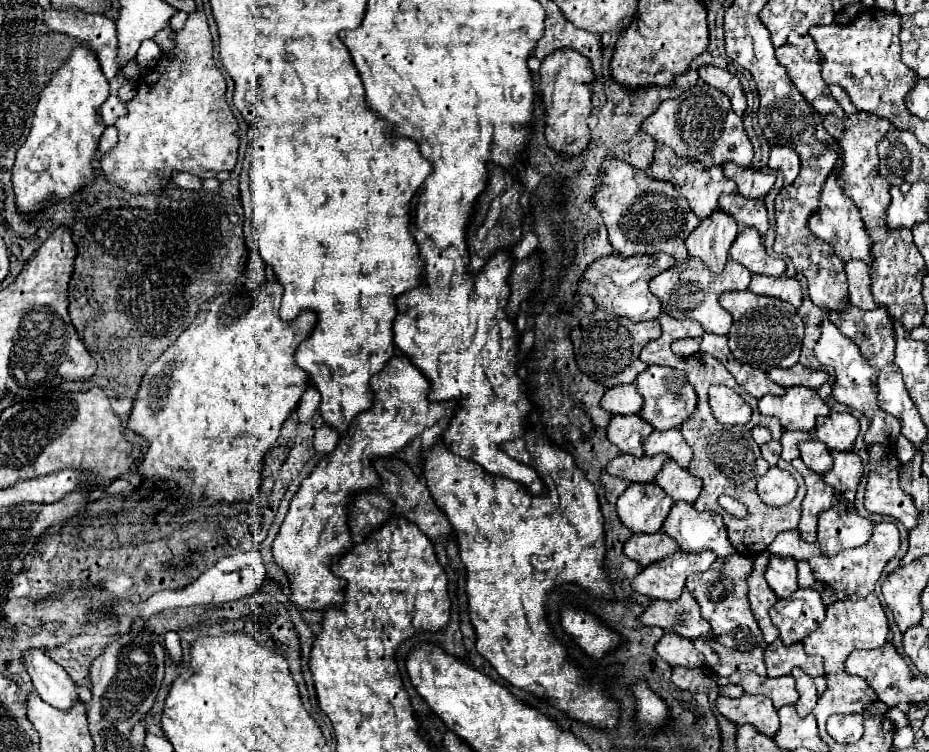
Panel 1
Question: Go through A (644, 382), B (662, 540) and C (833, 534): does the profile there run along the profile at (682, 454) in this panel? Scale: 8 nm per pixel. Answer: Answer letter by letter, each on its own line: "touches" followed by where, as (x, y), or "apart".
A: touches (666, 429)
B: apart
C: apart

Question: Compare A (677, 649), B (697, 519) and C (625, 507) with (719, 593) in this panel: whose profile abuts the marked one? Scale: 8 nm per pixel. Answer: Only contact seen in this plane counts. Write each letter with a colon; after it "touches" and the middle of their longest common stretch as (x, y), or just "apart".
A: apart
B: touches (727, 555)
C: apart

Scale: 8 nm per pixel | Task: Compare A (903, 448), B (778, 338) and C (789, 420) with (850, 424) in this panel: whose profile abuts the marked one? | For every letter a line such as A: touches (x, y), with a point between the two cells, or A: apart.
A: apart
B: apart
C: touches (816, 418)

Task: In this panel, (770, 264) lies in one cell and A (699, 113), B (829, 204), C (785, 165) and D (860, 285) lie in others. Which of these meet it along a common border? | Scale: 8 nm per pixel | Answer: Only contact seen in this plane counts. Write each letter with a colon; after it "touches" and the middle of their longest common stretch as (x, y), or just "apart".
A: apart
B: apart
C: apart
D: apart

